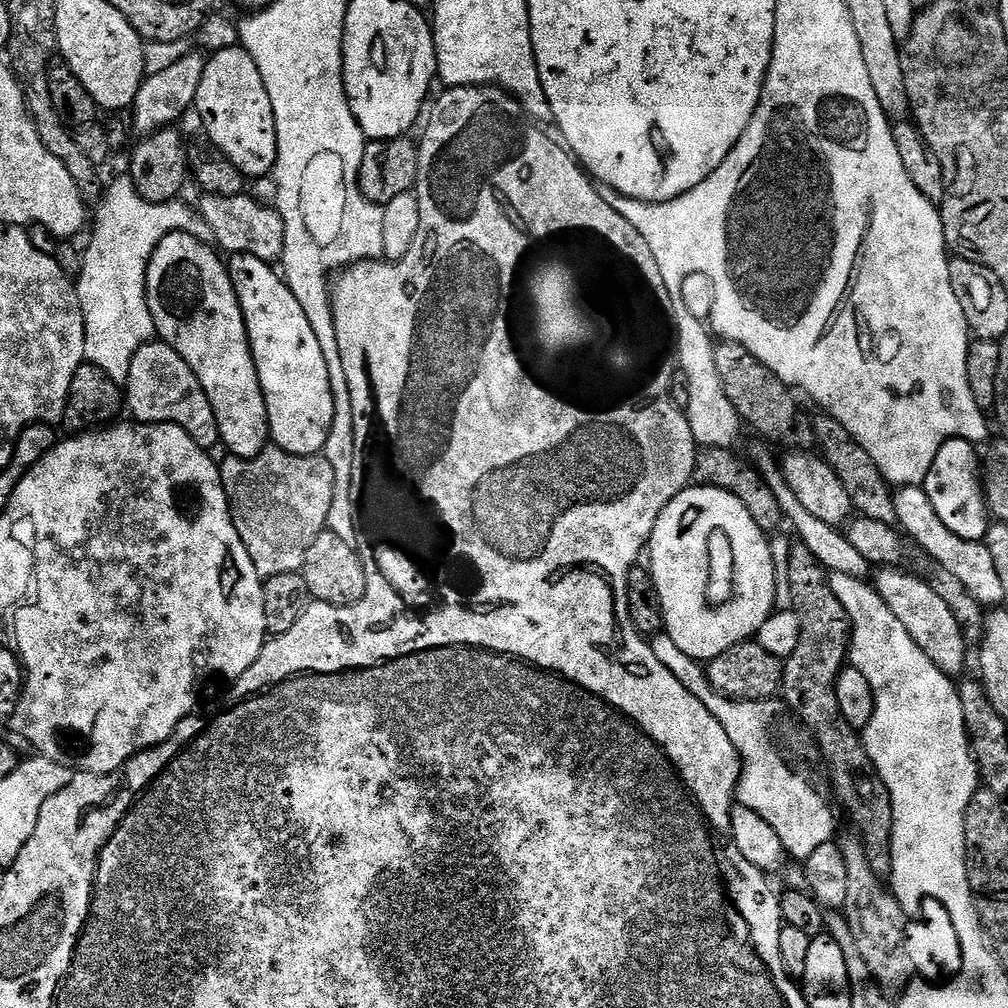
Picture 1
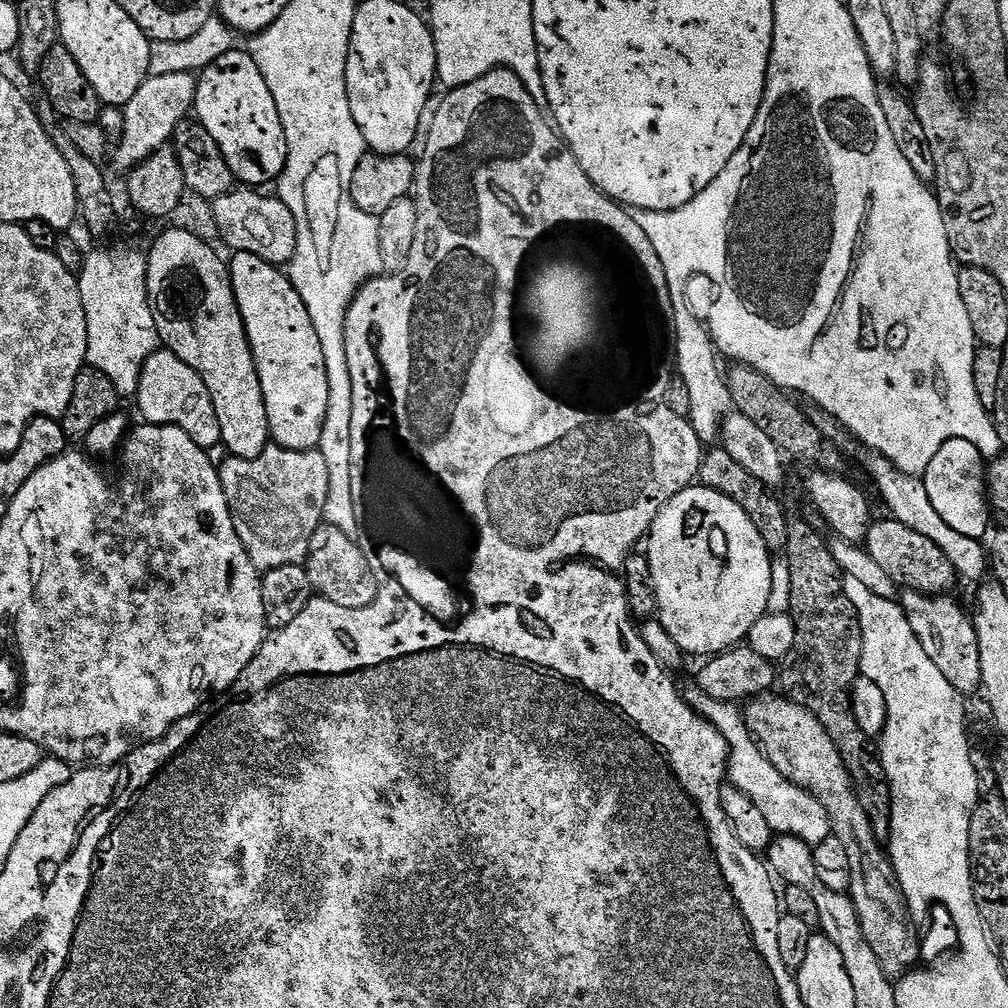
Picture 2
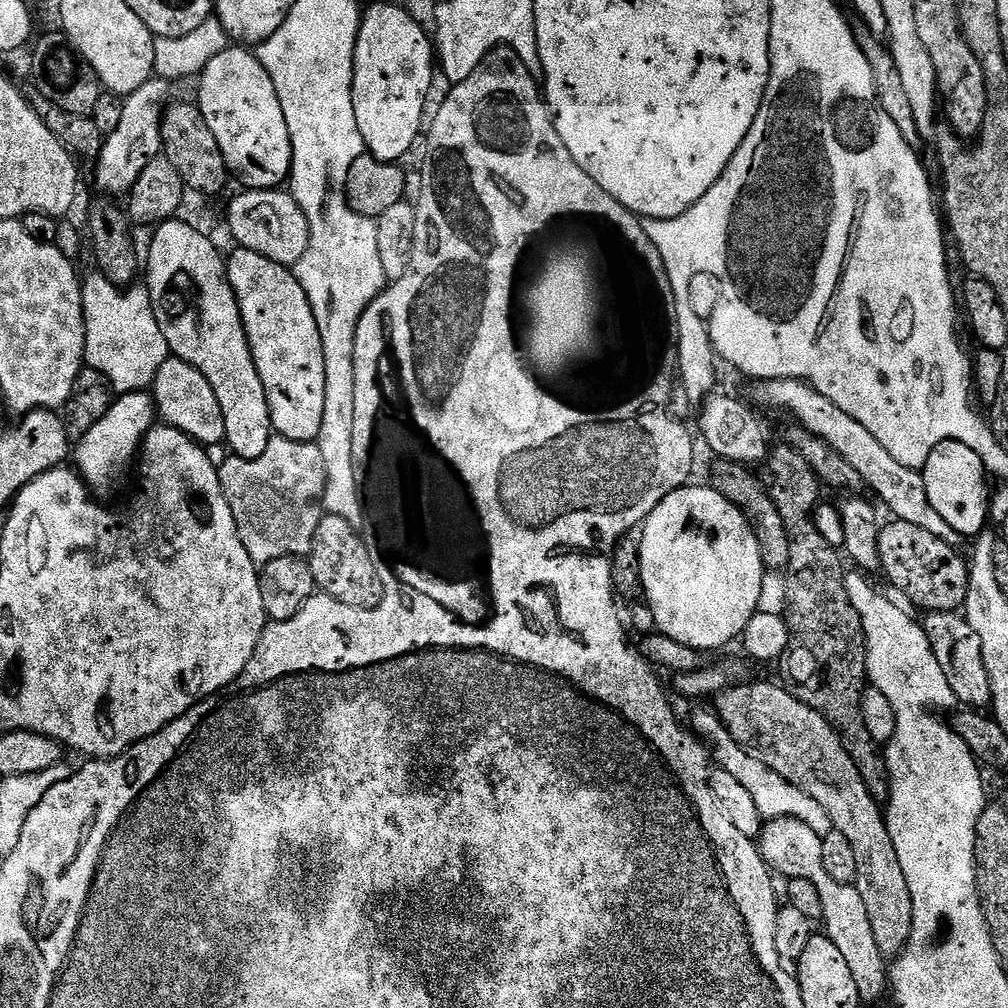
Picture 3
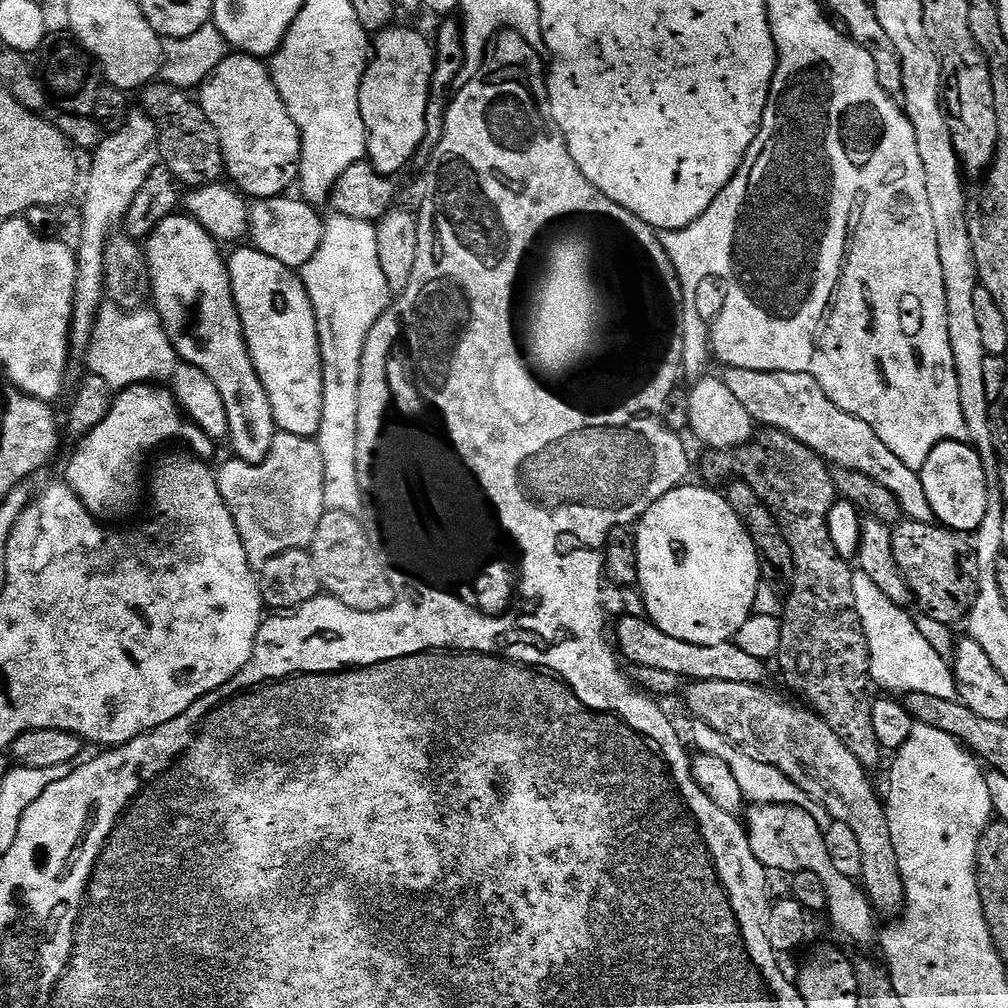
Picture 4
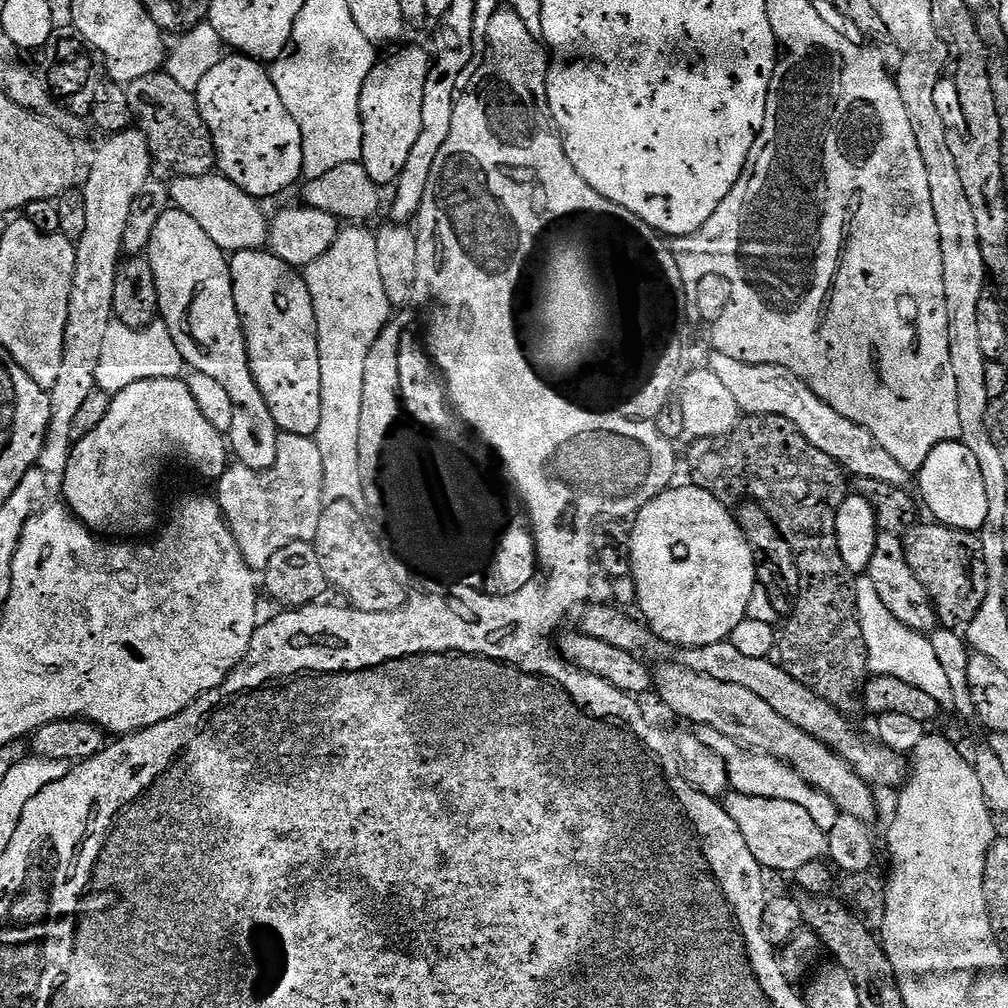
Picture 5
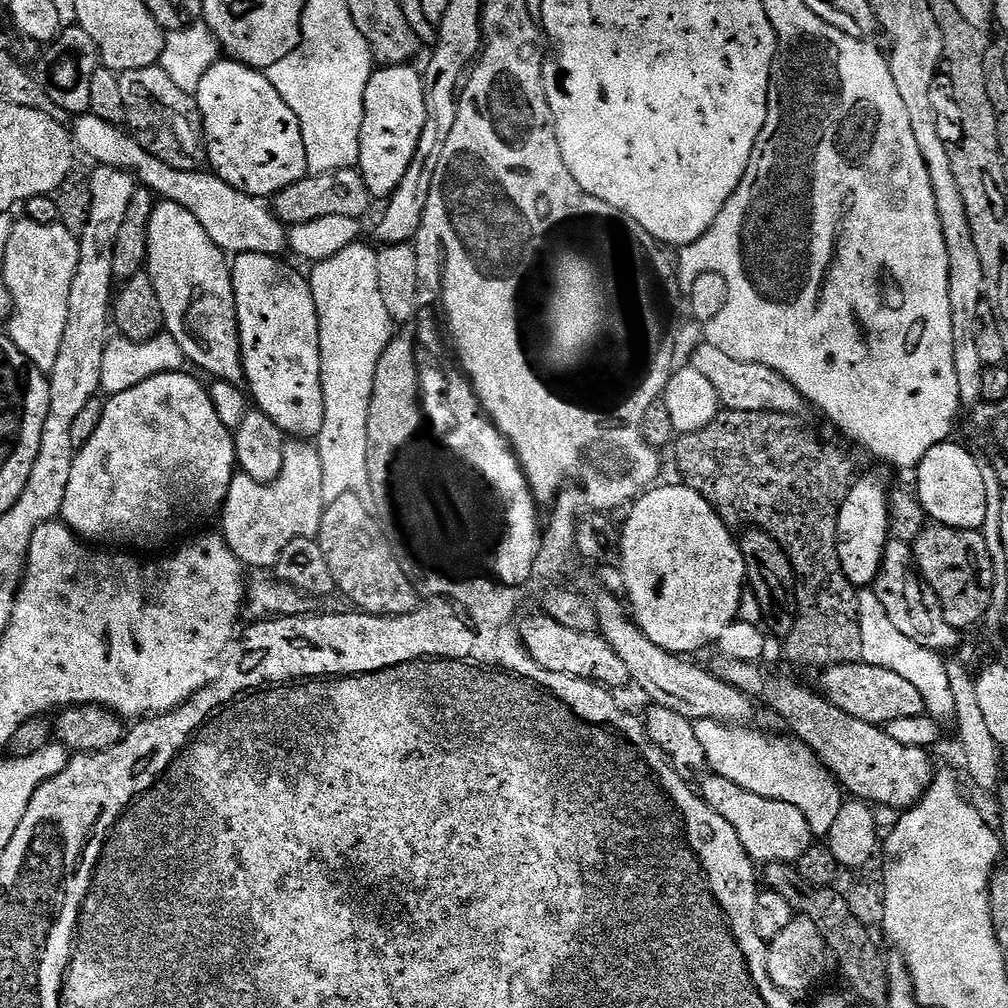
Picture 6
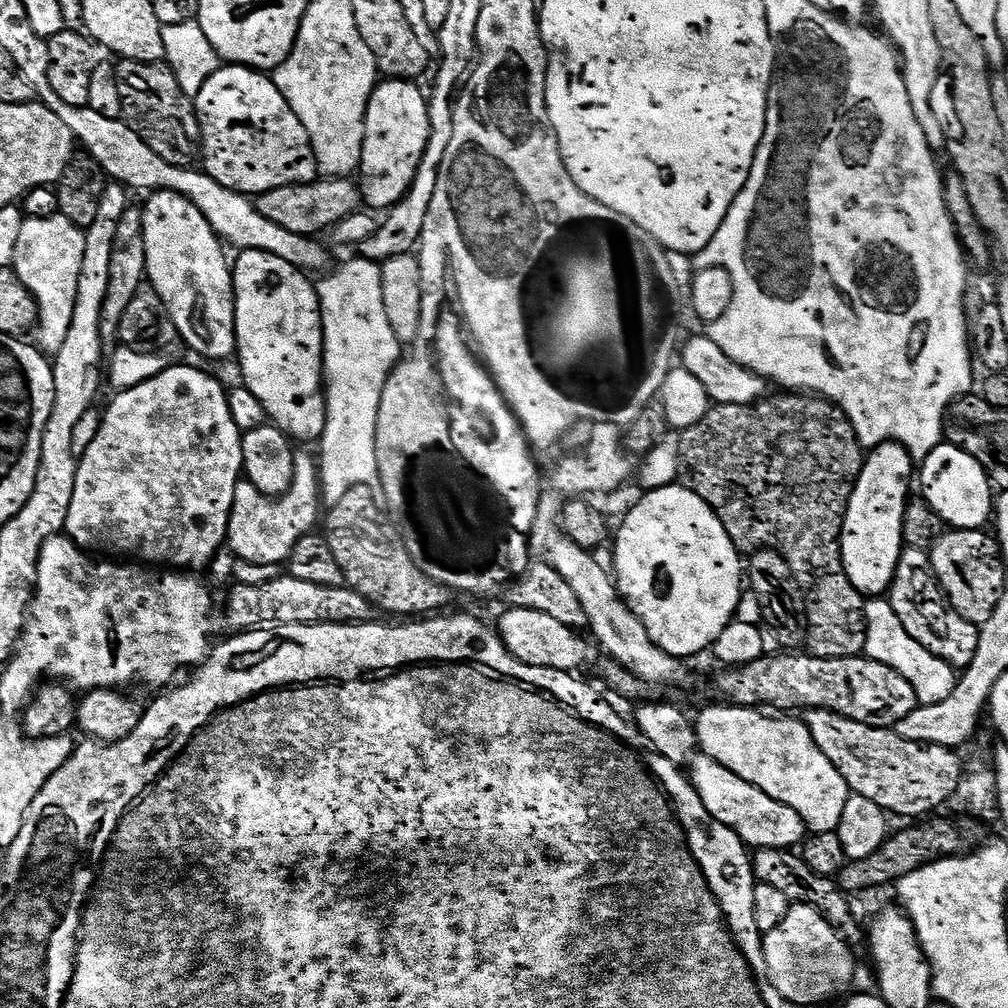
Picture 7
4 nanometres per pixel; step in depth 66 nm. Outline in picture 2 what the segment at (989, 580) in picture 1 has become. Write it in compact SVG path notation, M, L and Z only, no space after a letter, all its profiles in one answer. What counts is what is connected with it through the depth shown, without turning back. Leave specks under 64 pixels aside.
M869 451L867 455L864 468L868 471L869 478L876 483L876 488L880 491L885 506L888 507L887 515L893 520L902 522L902 526L910 526L910 530L918 530L918 534L930 538L930 542L934 542L934 546L938 546L938 550L942 550L942 554L950 558L957 577L964 579L965 576L968 580L976 580L975 582L983 581L990 572L983 543L974 538L966 538L966 534L958 534L958 530L946 526L945 520L938 515L938 510L934 510L930 494L926 494L926 486L921 477L898 470L894 462L890 462L885 456L879 456L874 451Z

